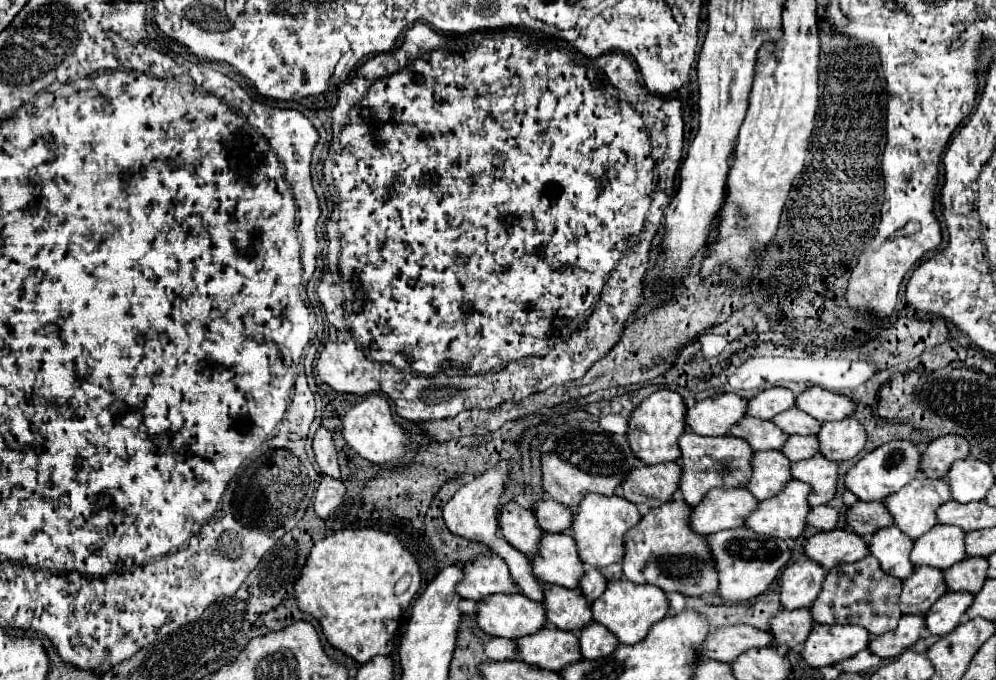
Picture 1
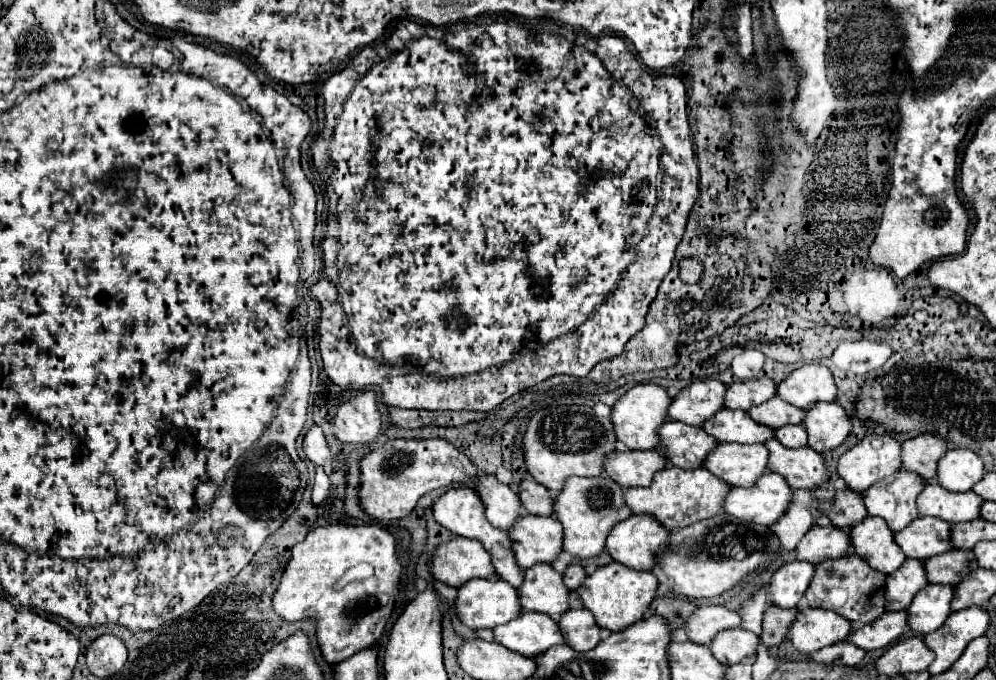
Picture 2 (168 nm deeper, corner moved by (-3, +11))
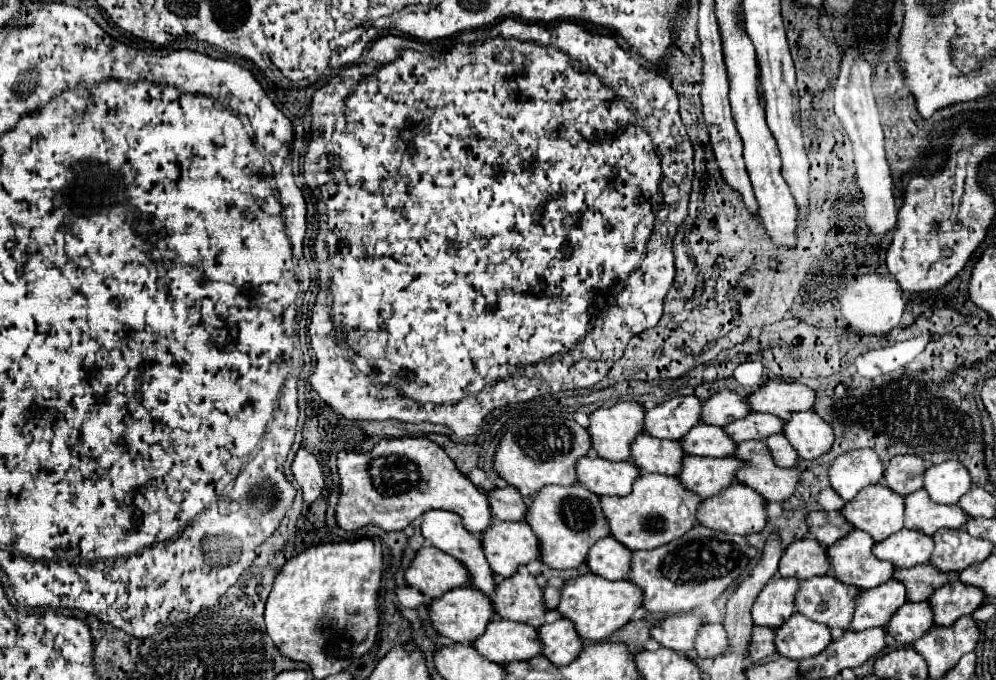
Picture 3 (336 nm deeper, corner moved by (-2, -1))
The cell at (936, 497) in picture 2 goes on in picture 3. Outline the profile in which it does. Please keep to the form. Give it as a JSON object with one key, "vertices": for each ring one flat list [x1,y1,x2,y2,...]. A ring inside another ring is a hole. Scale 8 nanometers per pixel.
{"vertices":[[916,490,906,496,904,526,924,534,934,534,940,528,960,528,968,520,968,514,960,506,944,506,932,502,926,490]]}

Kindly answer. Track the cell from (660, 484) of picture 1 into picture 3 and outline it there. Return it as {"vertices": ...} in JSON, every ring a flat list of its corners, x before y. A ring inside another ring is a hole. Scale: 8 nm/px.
{"vertices":[[594,454,580,458,576,472,580,474,580,482,586,484,594,494,600,494,600,496,628,496,632,490,632,484,640,476,640,468,634,466,632,462,612,462,612,460,594,456]]}

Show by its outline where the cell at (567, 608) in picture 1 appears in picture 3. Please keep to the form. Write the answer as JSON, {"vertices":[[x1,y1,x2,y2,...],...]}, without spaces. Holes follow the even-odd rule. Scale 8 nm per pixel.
{"vertices":[[520,566,512,578,500,580,498,590,490,596,490,600,500,618,514,622,528,622,548,614,548,606,544,604,544,588,538,586,536,576,532,576,526,566]]}

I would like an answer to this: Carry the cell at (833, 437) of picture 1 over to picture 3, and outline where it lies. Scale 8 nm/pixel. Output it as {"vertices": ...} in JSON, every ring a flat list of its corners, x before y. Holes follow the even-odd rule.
{"vertices":[[812,410,796,412,784,424,784,434,804,460,816,460,834,446,834,428]]}

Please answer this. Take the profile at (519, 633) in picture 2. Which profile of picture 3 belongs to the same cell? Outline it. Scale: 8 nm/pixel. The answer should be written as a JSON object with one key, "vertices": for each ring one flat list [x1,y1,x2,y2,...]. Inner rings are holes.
{"vertices":[[494,618,488,624,488,630,476,640,474,648,490,662,508,664,540,656,544,644,536,628,522,622]]}

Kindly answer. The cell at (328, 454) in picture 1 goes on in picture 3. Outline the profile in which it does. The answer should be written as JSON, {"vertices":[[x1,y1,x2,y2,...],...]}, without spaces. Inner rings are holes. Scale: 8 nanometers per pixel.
{"vertices":[[300,448,296,452,292,472,294,472,298,486,302,488,304,502,306,504,314,502,324,490,324,474,322,474,322,468,320,468,316,456,312,452,308,452,306,448]]}

